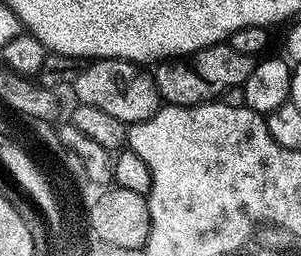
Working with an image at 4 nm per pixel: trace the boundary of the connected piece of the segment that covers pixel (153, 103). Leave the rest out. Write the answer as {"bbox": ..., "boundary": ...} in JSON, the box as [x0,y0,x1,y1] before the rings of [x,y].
{"bbox":[70,59,162,125],"boundary":[[[98,59],[81,66],[78,77],[70,84],[70,87],[71,90],[76,90],[75,98],[79,102],[94,105],[94,109],[103,109],[105,113],[118,117],[118,121],[122,121],[125,125],[145,123],[162,106],[153,72],[145,69],[141,64],[131,63],[125,59]]]}

